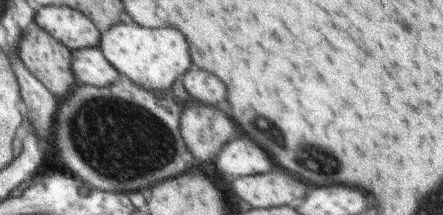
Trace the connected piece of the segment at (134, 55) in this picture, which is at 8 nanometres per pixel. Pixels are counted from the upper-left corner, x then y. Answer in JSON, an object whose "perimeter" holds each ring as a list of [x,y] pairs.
{"perimeter":[[[121,23],[109,28],[107,32],[102,32],[99,49],[106,54],[111,64],[122,72],[124,78],[158,93],[171,89],[171,86],[193,66],[189,42],[177,28],[153,30]]]}

